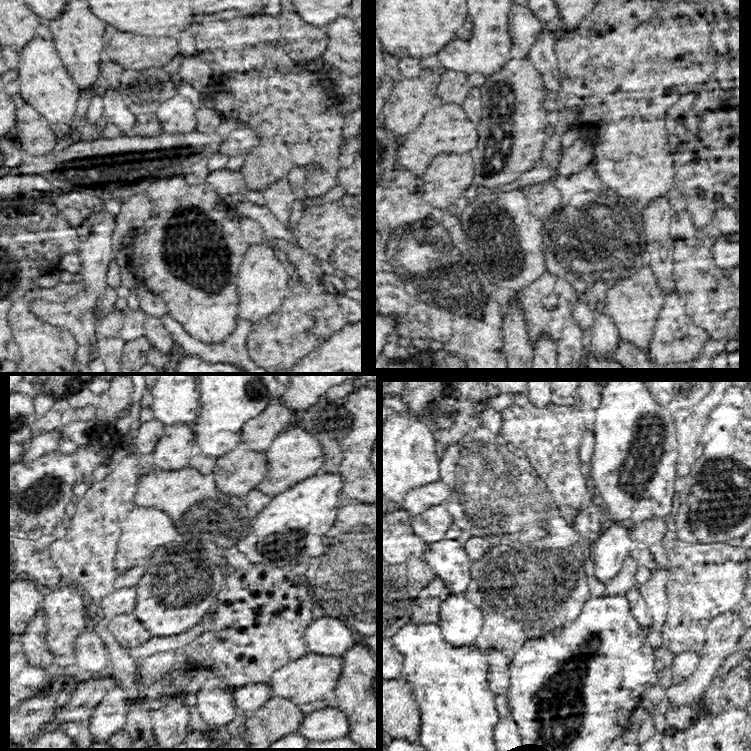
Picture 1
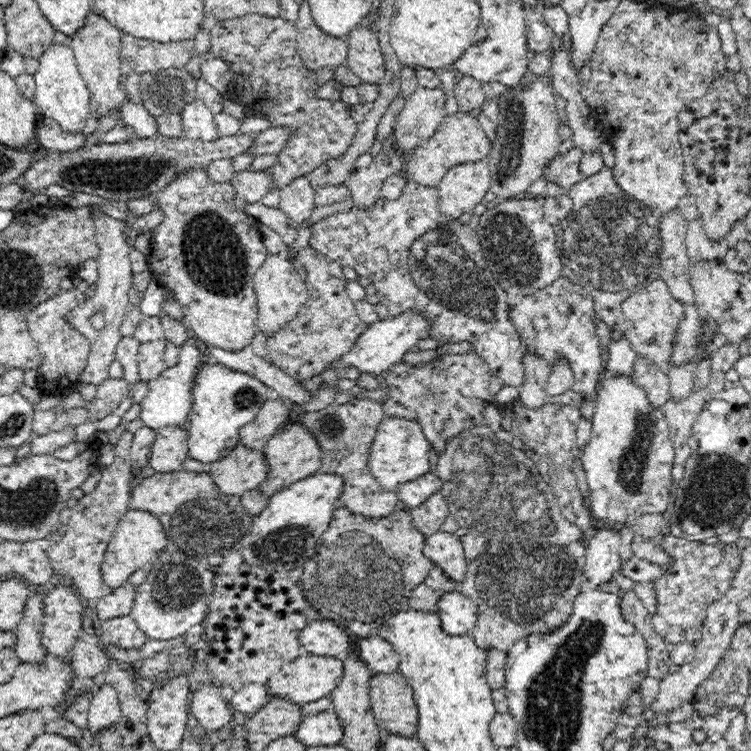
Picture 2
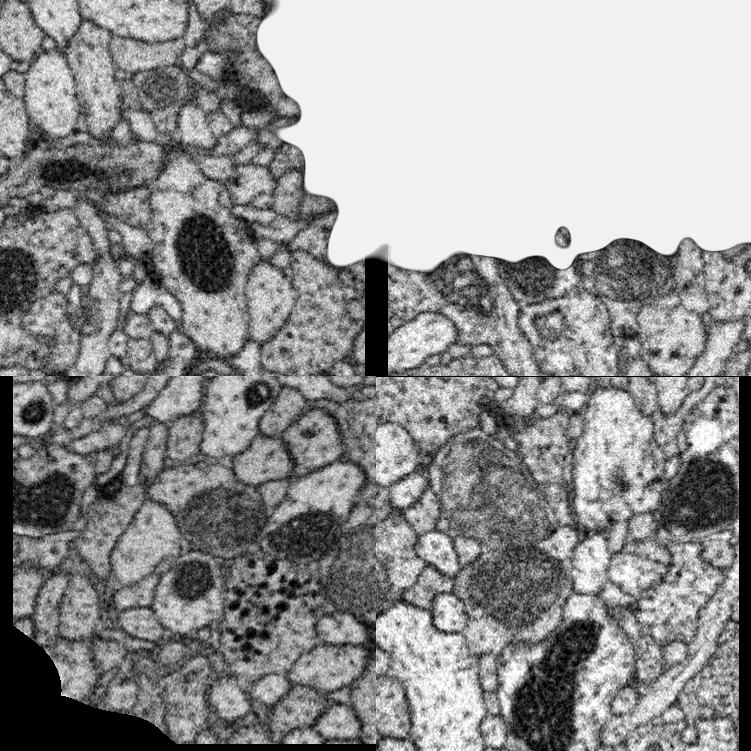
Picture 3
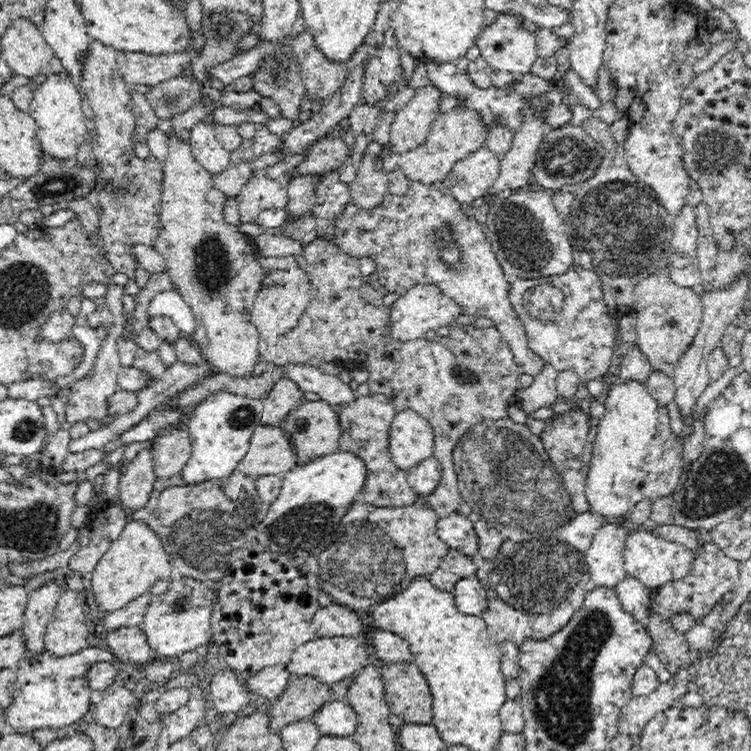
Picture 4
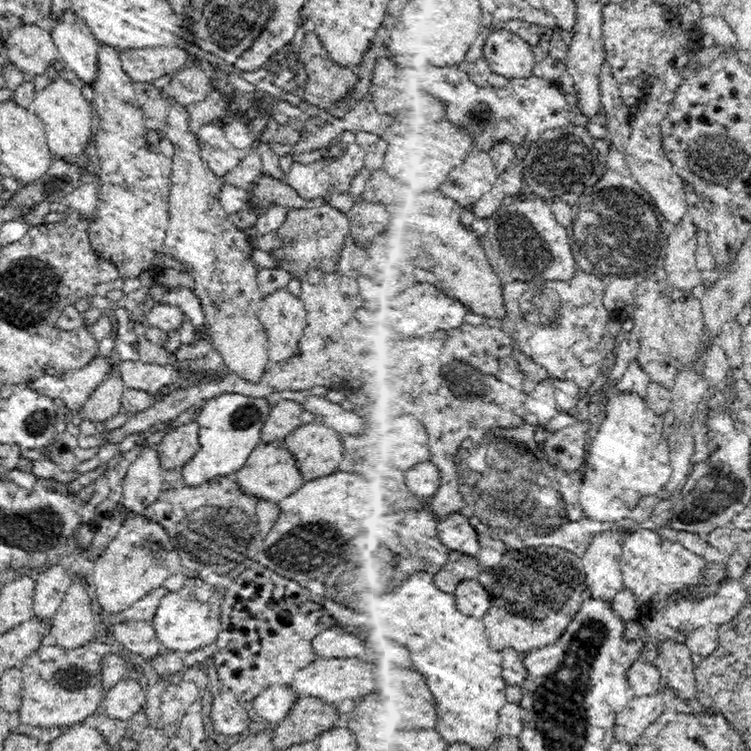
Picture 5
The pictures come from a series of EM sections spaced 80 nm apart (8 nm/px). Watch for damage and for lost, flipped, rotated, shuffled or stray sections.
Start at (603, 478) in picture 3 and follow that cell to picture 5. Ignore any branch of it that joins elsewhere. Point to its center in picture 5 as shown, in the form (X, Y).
(629, 460)

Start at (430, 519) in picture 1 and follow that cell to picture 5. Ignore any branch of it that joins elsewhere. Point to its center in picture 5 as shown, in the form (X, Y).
(462, 386)

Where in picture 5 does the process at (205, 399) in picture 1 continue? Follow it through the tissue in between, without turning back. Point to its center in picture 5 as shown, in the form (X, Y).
(231, 426)

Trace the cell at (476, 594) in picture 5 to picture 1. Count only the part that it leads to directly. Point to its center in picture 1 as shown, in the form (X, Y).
(461, 620)

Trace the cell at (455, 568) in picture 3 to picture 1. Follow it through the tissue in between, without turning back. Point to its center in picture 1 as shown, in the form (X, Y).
(449, 559)

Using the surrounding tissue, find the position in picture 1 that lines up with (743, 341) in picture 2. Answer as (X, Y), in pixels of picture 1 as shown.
(730, 333)

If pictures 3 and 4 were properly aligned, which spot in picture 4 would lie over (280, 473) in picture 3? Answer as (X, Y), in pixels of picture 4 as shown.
(271, 467)

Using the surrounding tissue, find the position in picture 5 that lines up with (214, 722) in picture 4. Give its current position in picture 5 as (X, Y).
(210, 746)

